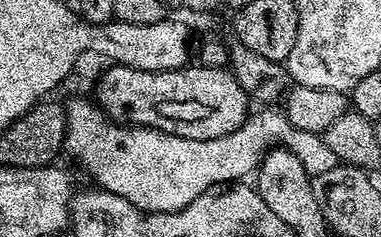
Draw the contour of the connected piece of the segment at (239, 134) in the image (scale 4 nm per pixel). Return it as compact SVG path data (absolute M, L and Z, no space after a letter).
M75 97L66 102L67 139L66 152L71 152L89 172L95 176L94 184L105 188L111 193L121 195L121 199L129 199L146 213L172 213L185 207L197 199L205 191L222 186L224 183L235 183L246 173L254 174L264 153L272 147L282 147L293 151L297 159L312 175L321 171L329 171L340 164L337 155L329 151L329 143L325 143L322 135L313 131L294 129L289 123L286 112L275 107L260 108L260 113L252 112L241 127L237 127L229 135L221 135L217 139L185 139L176 133L163 133L160 129L149 129L146 125L120 123L107 116L94 100L86 101L83 97Z

